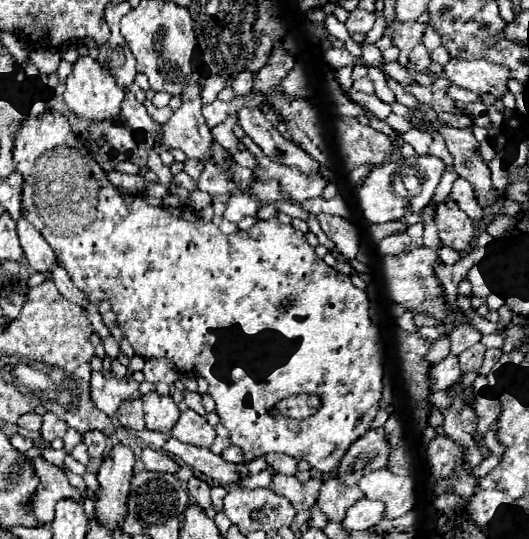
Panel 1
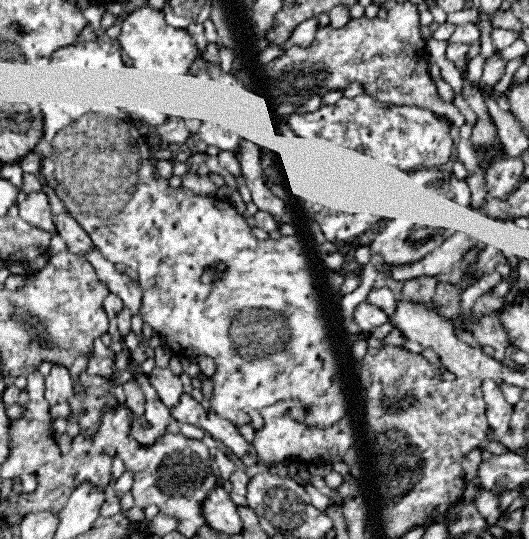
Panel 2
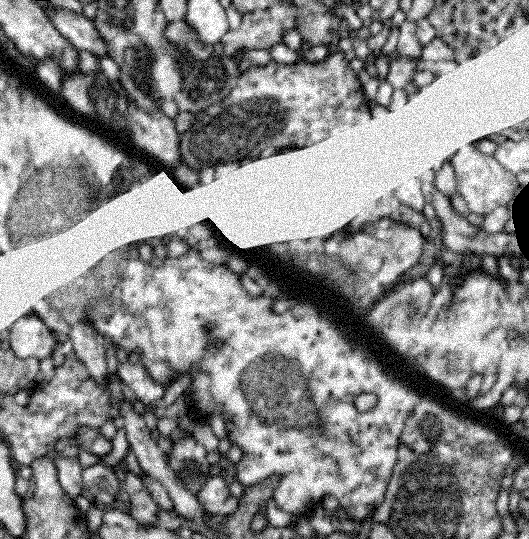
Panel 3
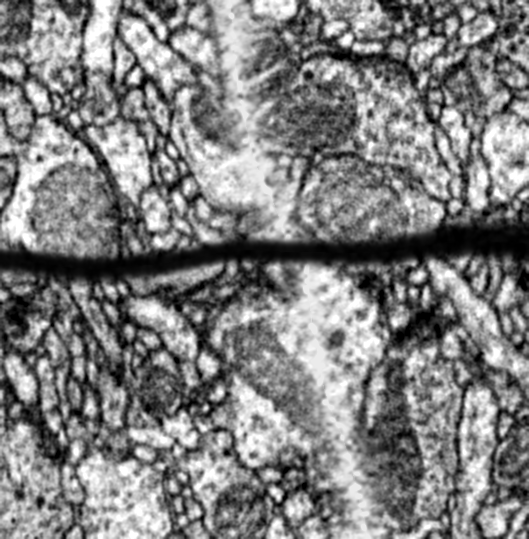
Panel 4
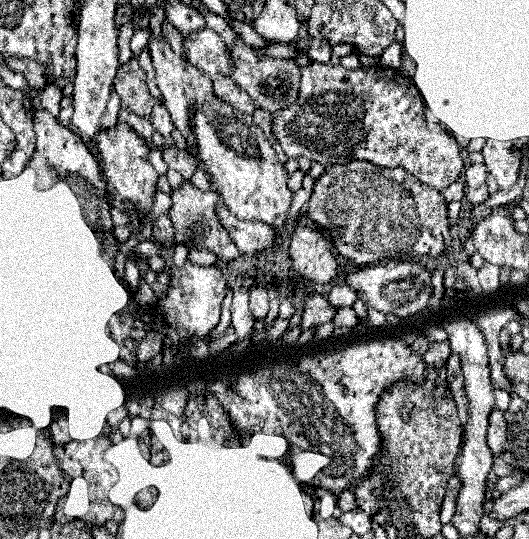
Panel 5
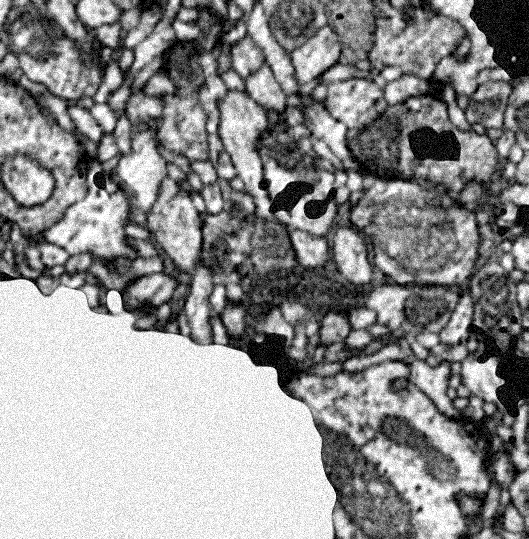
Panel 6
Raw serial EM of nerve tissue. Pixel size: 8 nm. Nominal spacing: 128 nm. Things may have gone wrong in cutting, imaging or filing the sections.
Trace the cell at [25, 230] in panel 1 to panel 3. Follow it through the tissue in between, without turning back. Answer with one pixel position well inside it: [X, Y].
[88, 346]

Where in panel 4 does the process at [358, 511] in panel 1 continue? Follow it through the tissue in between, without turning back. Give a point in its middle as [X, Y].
[314, 532]

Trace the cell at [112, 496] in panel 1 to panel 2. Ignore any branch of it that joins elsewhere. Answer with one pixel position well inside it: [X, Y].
[113, 435]

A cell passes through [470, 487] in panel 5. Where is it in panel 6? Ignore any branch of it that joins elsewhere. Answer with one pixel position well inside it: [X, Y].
[482, 375]

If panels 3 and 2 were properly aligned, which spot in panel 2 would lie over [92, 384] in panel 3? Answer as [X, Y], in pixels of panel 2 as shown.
[87, 289]

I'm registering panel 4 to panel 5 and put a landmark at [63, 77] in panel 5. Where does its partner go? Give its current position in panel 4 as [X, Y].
[63, 88]

